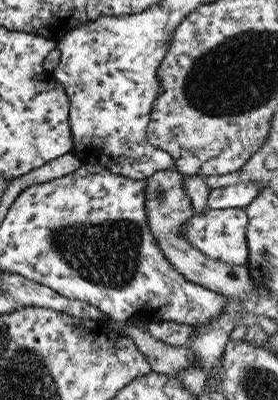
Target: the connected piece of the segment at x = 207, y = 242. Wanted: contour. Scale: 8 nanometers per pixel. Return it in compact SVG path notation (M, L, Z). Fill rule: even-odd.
M243 208L212 209L195 211L192 218L182 226L182 237L188 245L196 247L208 259L228 263L235 266L246 265L248 260L247 247L248 217Z

